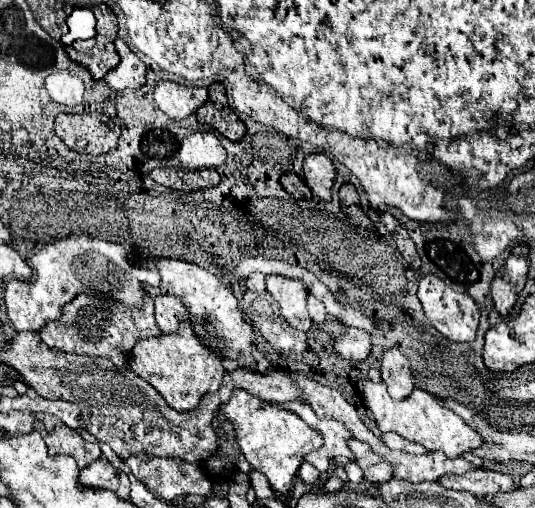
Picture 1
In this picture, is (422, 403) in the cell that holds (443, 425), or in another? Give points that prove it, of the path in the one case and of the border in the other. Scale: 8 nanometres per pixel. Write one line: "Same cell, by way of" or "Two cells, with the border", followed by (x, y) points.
Same cell, by way of (439, 416)

